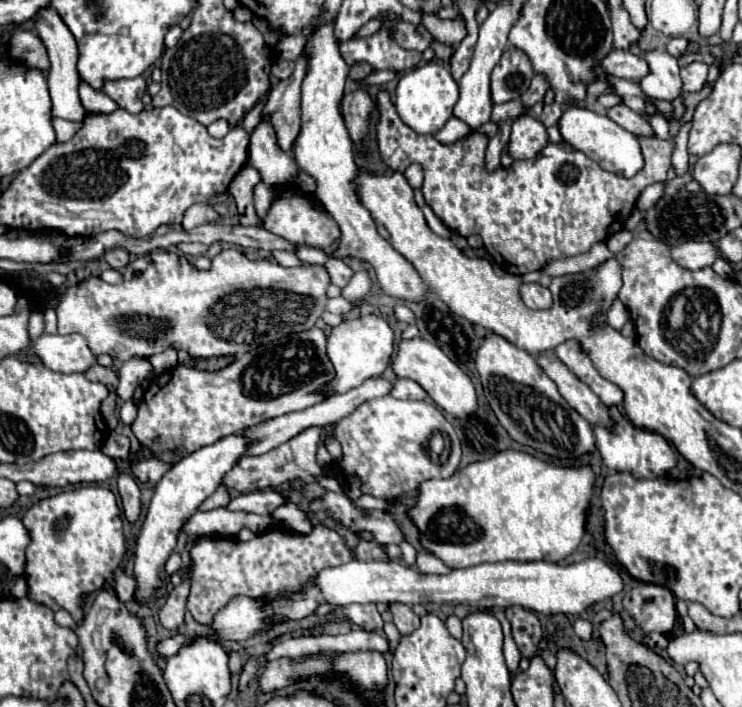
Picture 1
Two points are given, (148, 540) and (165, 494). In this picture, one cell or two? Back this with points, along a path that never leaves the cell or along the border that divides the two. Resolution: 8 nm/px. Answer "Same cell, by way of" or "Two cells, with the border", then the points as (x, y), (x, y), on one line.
Same cell, by way of (154, 515)

